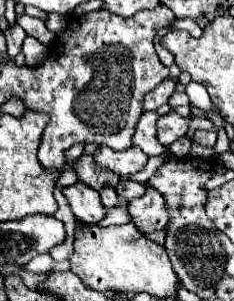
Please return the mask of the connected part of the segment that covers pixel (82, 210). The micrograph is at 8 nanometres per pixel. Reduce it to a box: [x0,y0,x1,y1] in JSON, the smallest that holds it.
[63,181,105,225]

